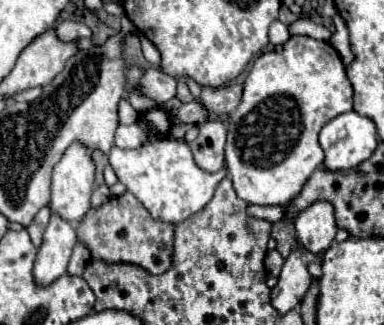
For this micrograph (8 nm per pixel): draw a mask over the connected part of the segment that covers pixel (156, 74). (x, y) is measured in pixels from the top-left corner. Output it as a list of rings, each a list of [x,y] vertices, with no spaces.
[[[150,68],[148,72],[144,72],[140,80],[140,88],[160,104],[176,96],[176,78],[168,76],[158,68]]]

